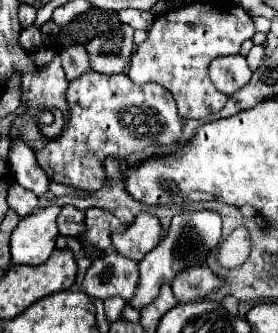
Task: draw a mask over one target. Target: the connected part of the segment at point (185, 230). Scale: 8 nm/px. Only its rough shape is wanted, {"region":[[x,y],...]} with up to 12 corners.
{"region":[[181,210],[139,262],[133,308],[203,266],[221,242],[213,210]]}

